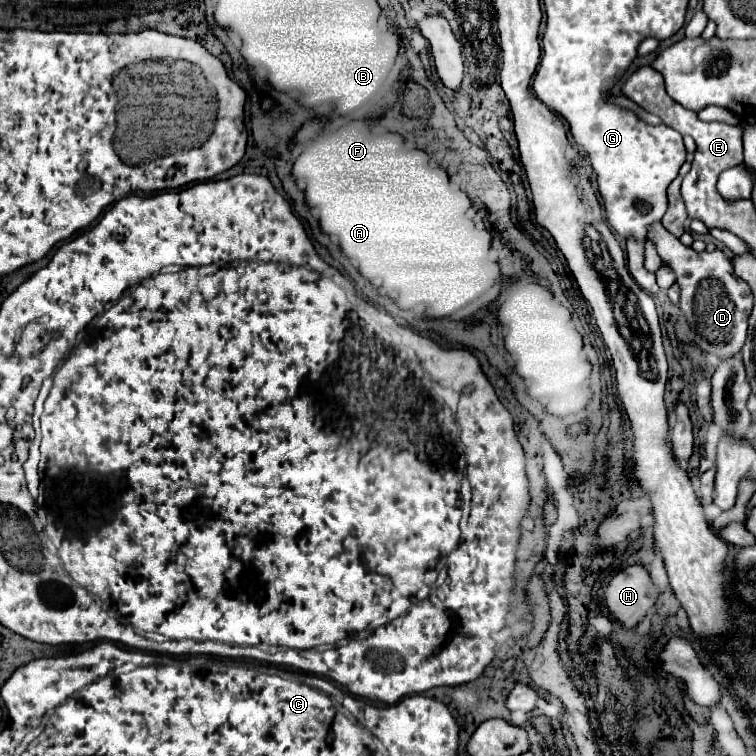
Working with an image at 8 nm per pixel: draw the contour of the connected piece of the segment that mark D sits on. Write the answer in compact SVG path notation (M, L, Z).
M661 224L651 228L649 238L655 240L661 260L665 260L677 274L677 284L681 286L679 308L695 332L695 344L719 358L741 352L747 338L747 320L753 308L753 294L749 284L735 276L731 258L719 248L697 254L693 248L683 246L679 238L669 234Z

